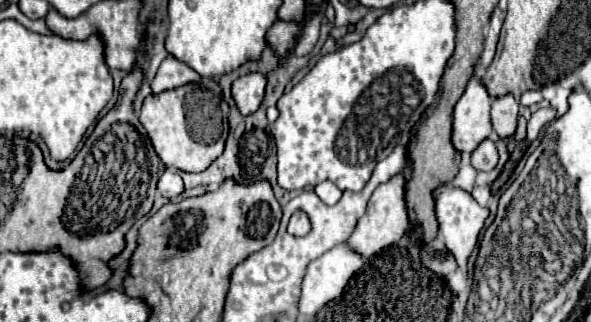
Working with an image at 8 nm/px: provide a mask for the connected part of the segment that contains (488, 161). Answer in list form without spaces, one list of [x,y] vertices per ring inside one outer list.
[[[489,138],[483,140],[475,148],[475,152],[471,152],[471,166],[475,170],[493,170],[495,164],[497,164],[497,160],[499,160],[497,148],[495,148],[495,144]]]

